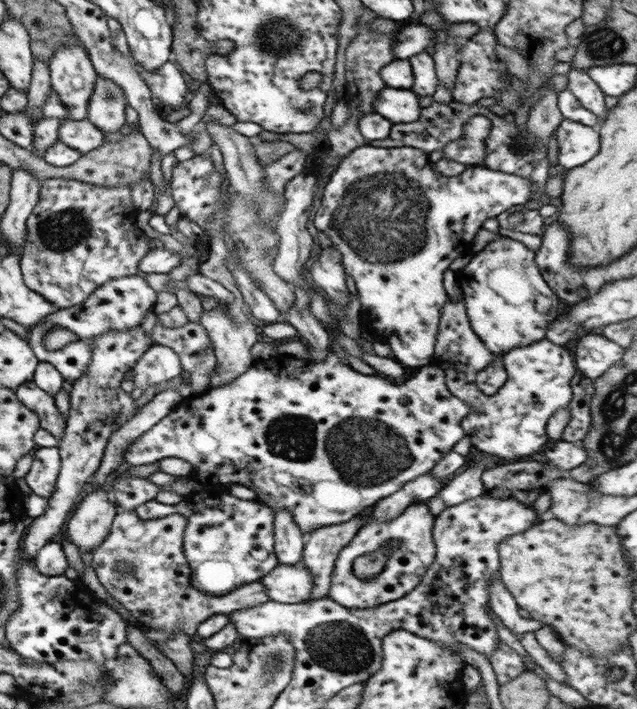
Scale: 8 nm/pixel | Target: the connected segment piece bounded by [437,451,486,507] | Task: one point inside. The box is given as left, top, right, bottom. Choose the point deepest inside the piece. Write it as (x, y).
(468, 484)

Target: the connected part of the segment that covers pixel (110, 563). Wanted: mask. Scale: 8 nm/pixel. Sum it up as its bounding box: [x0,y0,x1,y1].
[90,511,270,637]

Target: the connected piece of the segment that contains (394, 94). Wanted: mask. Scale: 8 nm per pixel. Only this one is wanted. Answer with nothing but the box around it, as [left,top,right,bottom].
[373,87,422,124]

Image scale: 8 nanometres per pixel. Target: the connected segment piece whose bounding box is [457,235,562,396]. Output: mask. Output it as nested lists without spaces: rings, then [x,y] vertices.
[[[499,235],[481,252],[473,254],[470,262],[458,272],[457,281],[461,290],[469,323],[476,336],[488,347],[495,360],[477,374],[477,387],[487,395],[496,394],[509,377],[503,367],[503,356],[515,348],[528,346],[546,339],[548,325],[560,316],[559,296],[547,285],[535,261],[534,250],[530,250],[518,240]]]

